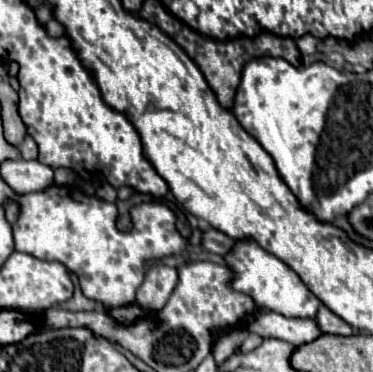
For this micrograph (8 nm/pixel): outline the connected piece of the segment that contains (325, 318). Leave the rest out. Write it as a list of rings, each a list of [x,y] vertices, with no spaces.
[[[323,304],[319,306],[319,312],[317,312],[315,320],[317,320],[319,330],[325,332],[325,334],[341,334],[341,336],[355,334],[355,330],[353,330],[349,324],[345,324],[339,316],[335,316],[335,314],[333,314],[327,306],[323,306]]]

